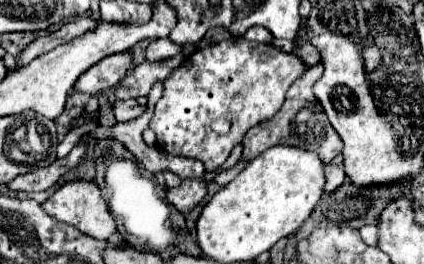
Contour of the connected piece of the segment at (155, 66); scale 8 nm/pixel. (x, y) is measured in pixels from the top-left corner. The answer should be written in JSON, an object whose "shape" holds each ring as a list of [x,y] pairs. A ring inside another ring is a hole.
{"shape":[[[177,54],[173,58],[167,58],[167,60],[159,60],[159,62],[143,62],[143,64],[137,64],[131,70],[131,74],[119,84],[119,88],[109,94],[109,104],[113,104],[119,98],[147,96],[149,90],[153,88],[153,84],[155,82],[163,82],[169,74],[173,74],[173,70],[181,62],[183,62],[183,54]]]}

